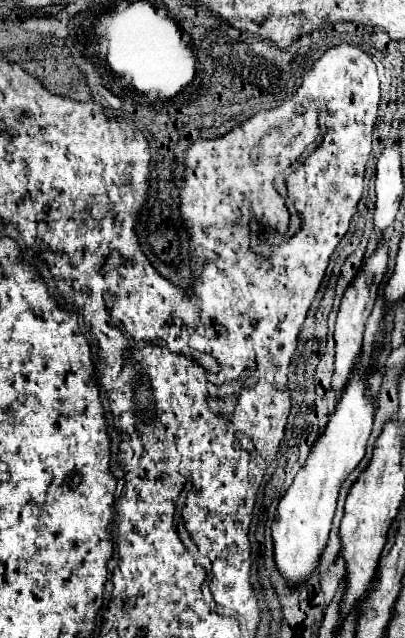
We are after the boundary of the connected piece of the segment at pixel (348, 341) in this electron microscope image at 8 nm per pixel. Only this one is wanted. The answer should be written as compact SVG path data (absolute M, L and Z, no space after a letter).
M379 240L379 248L375 248L375 252L371 252L371 256L365 258L365 264L361 266L361 270L355 274L355 278L351 280L351 284L347 286L343 300L341 300L341 308L339 308L339 316L337 316L337 324L335 324L335 342L337 342L337 354L335 354L335 374L333 374L333 388L341 394L343 386L351 374L351 364L355 364L359 352L361 352L361 342L363 342L363 330L367 324L367 318L373 310L381 280L387 272L387 264L389 264L389 242L387 240Z

